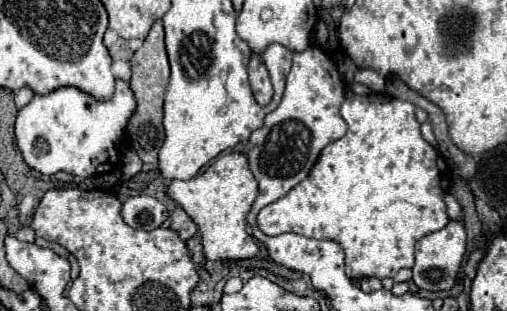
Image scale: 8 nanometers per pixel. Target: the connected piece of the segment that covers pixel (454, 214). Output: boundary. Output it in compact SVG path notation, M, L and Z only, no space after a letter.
M447 194L447 196L445 196L445 204L447 204L449 218L463 222L463 216L461 216L461 206L459 206L459 202L455 200L455 196L453 196L453 194Z

